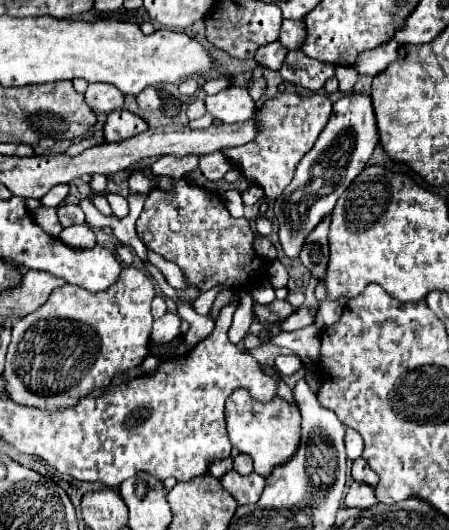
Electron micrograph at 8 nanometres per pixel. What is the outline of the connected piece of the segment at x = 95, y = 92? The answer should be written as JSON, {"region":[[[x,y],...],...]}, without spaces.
{"region":[[[91,83],[85,91],[85,101],[97,113],[111,113],[123,107],[123,93],[109,83]]]}

